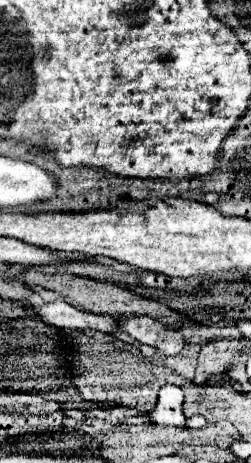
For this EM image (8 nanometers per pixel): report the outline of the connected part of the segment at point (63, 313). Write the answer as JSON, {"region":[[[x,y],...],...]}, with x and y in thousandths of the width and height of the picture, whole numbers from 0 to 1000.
{"region":[[[223,648],[199,657],[175,657],[151,665],[151,683],[207,704],[231,708],[295,708],[295,713],[390,713],[422,721],[454,721],[478,700],[462,700],[462,687],[406,683],[406,678],[351,678],[319,665],[279,661],[255,648]]]}

